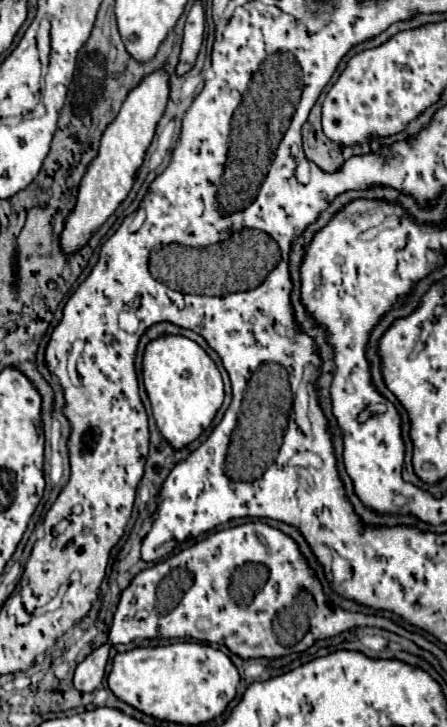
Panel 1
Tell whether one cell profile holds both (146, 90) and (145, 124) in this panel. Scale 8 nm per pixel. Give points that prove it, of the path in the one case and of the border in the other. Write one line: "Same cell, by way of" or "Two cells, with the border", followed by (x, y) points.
Same cell, by way of (147, 107)

